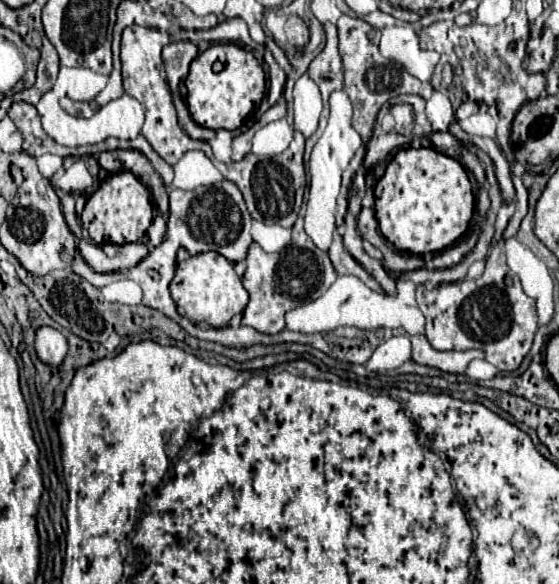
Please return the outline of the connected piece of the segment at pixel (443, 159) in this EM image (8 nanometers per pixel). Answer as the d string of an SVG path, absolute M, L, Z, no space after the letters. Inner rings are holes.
M432 147L400 149L378 179L374 195L374 211L382 235L392 241L398 251L410 251L414 255L452 247L468 233L474 213L474 193L466 169L454 157Z

